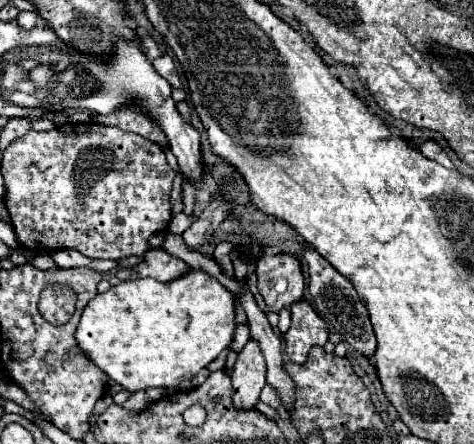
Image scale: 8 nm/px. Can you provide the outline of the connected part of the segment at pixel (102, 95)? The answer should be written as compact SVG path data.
M118 40L114 56L110 56L108 62L94 60L94 56L84 56L75 50L73 50L71 59L74 62L86 64L86 68L90 68L90 72L94 72L94 80L98 80L98 92L94 92L94 96L86 96L86 100L74 100L74 108L86 108L86 110L94 110L94 112L114 112L114 110L126 106L130 102L130 98L132 98L132 102L148 104L148 114L154 116L154 120L162 126L162 130L166 132L166 136L172 144L172 154L178 160L180 174L190 182L200 182L200 178L202 178L200 132L194 130L182 118L182 114L176 110L176 104L170 96L172 88L170 88L168 80L164 80L154 70L152 62L146 58L146 54L140 48L136 48L124 40Z

